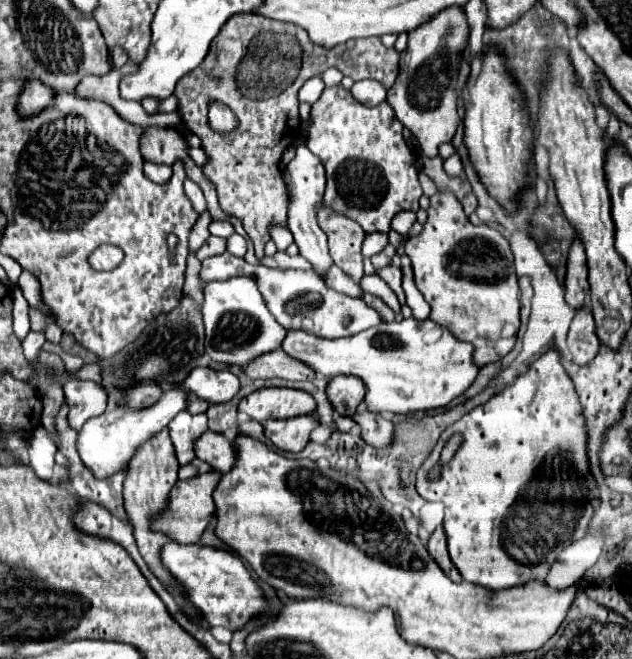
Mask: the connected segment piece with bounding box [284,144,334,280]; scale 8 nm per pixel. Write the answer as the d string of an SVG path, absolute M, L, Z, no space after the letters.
M300 144L296 148L296 156L294 160L286 166L284 170L284 180L290 188L290 214L288 214L288 228L294 236L294 242L300 248L300 254L312 264L314 272L324 280L326 278L326 270L330 270L330 266L334 264L334 260L328 254L328 244L326 244L326 234L322 232L322 228L316 222L316 204L322 200L324 188L326 188L326 172L322 162L318 162L318 156L310 154L310 150L306 148L306 144Z

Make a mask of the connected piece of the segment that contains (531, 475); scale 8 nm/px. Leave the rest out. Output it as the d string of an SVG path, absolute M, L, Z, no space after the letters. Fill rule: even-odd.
M550 348L530 364L526 374L520 374L486 404L476 406L442 432L432 454L418 470L416 490L424 500L432 498L446 506L444 530L448 550L464 580L488 590L502 590L528 578L546 578L556 556L562 552L562 540L564 548L580 540L592 518L590 500L596 498L598 484L590 472L586 446L588 428L584 410L556 348ZM456 432L464 436L464 444L448 464L440 464L440 452ZM436 466L440 466L440 478L430 480L428 474Z

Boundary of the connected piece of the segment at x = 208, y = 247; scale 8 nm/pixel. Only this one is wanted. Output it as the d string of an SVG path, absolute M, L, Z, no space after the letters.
M210 236L202 248L196 252L198 260L206 260L210 256L216 256L216 254L222 254L226 250L226 240L224 238L218 238L218 236Z

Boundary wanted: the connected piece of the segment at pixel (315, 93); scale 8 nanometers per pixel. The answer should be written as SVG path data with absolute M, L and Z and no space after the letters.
M312 76L312 78L306 80L304 86L300 88L298 98L300 98L300 102L310 102L310 104L314 104L314 102L320 98L322 90L324 90L322 78L320 78L320 76Z

